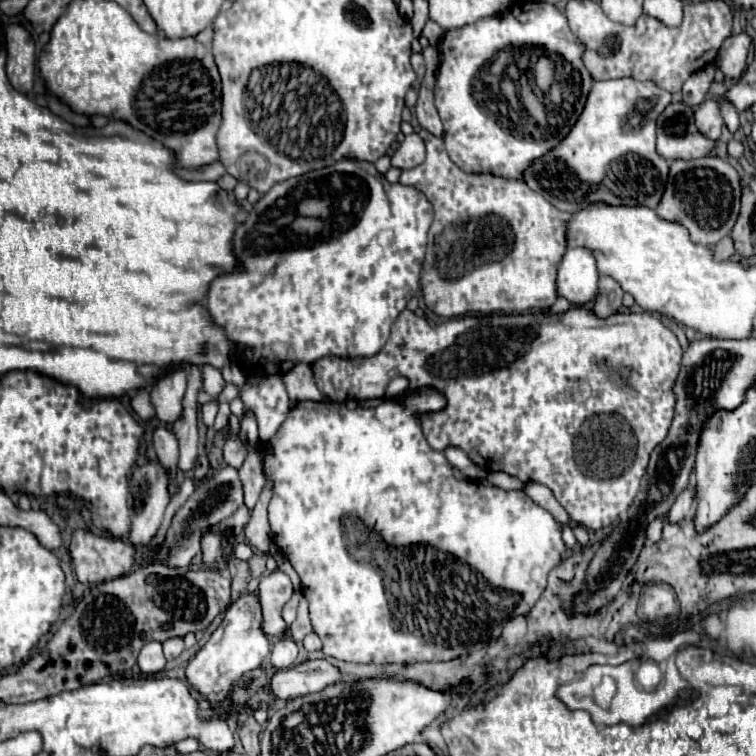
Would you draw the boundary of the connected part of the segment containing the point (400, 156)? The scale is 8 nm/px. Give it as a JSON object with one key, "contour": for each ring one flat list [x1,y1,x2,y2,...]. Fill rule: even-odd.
{"contour":[[410,134,404,138,400,148,392,156,392,166,406,170,418,166,422,160,424,160,424,142,418,134]]}

